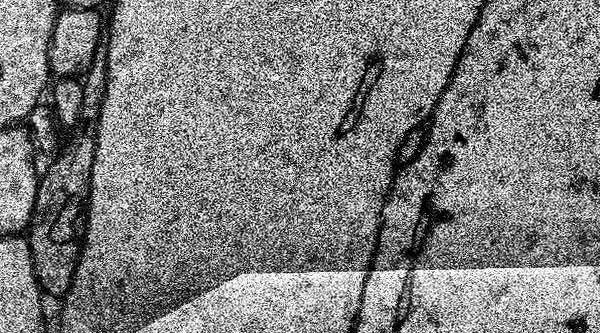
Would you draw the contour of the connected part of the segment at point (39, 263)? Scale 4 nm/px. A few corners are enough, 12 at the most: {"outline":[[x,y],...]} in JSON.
{"outline":[[108,51],[41,172],[26,230],[36,281],[63,299],[80,257]]}

